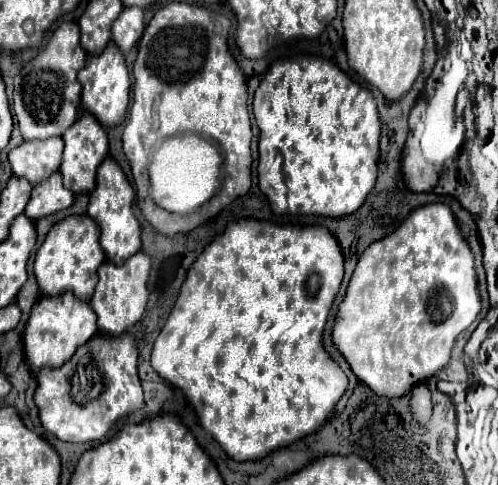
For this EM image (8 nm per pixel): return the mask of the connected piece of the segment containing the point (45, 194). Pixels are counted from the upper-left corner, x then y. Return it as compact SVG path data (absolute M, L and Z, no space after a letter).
M55 171L43 183L33 187L31 201L25 207L25 215L33 221L53 215L67 209L73 203L73 197L75 195L63 187L63 177L59 177L59 171Z

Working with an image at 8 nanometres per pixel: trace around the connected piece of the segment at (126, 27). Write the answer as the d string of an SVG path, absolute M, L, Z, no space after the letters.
M123 7L121 15L115 19L111 27L111 39L119 45L123 53L129 53L129 49L141 39L145 31L143 23L143 9L141 7Z

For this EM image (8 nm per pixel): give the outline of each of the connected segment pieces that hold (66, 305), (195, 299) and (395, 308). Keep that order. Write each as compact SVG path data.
M61 293L53 297L43 295L33 307L23 335L27 363L33 371L41 367L61 367L71 359L75 349L87 343L95 333L97 333L95 311L87 301L79 301L73 293Z
M239 219L225 227L225 231L215 237L203 253L197 257L193 267L187 273L185 283L181 285L181 293L167 317L165 327L157 335L151 351L151 367L173 387L179 387L193 409L199 415L199 421L207 433L213 435L213 439L227 451L229 457L235 461L251 461L261 459L267 453L275 451L277 447L285 447L297 439L303 439L311 433L315 433L327 417L333 413L335 403L347 389L347 377L341 371L341 367L329 357L329 353L323 349L323 331L329 317L329 309L333 305L333 299L337 295L337 289L343 281L343 253L341 247L331 235L329 229L319 225L279 227L269 221L257 221L257 219Z
M433 203L415 209L403 225L365 249L335 315L331 335L359 381L369 385L377 395L403 397L411 387L427 381L447 365L455 339L479 313L481 297L477 291L473 253L455 223L451 207Z

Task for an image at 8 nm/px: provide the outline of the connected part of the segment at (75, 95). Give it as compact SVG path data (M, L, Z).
M67 21L53 31L47 47L33 61L23 65L23 69L15 75L13 111L23 139L31 141L61 137L65 129L75 123L81 107L79 97L83 91L77 73L83 69L85 61L87 53L79 41L79 25Z

